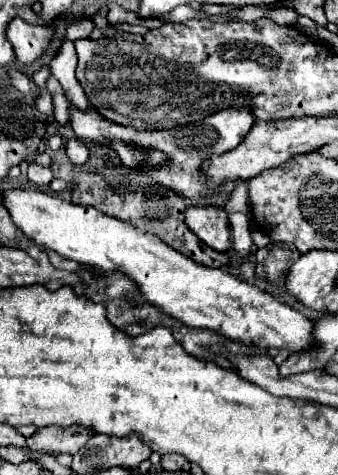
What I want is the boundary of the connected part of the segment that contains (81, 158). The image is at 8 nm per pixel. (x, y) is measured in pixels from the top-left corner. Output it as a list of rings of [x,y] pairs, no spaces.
[[[70,139],[66,143],[66,155],[68,155],[68,159],[74,165],[84,165],[86,159],[88,159],[88,153],[90,153],[88,147],[82,141],[78,141],[78,139]]]

